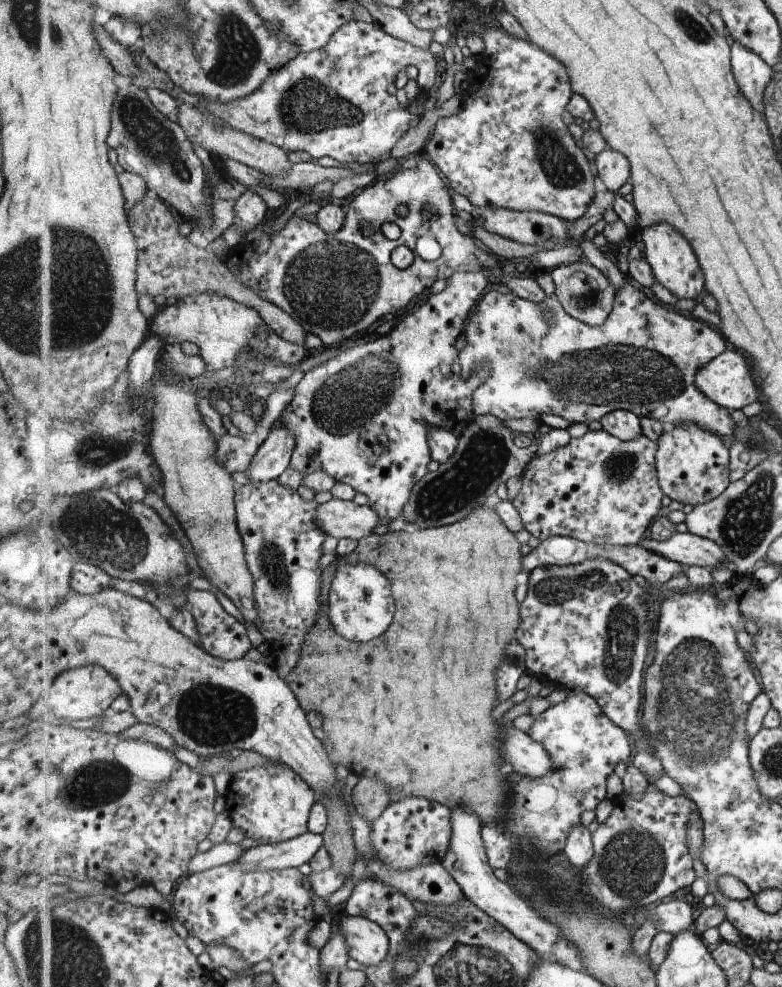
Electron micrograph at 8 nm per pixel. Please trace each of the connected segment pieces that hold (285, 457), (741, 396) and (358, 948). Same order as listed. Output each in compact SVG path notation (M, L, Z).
M281 424L275 426L246 471L250 483L261 485L277 480L287 468L290 468L295 451L295 434Z
M727 350L708 366L702 368L700 373L696 374L697 387L709 398L712 399L721 408L725 407L729 411L743 410L745 406L753 404L759 400L759 388L753 378L753 370L749 360L737 352L737 350Z
M347 915L340 920L340 932L345 936L350 958L361 966L377 965L388 958L390 939L374 921Z

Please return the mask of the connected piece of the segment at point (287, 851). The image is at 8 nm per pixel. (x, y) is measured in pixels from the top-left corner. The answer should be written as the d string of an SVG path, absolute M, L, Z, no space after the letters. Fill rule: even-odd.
M309 832L280 844L259 844L245 851L238 862L245 871L297 868L309 863L322 847L324 847L324 836Z

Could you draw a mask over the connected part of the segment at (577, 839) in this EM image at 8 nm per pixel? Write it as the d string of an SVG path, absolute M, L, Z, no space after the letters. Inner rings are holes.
M577 826L571 834L564 851L564 855L574 869L583 872L595 857L595 848L591 830L585 826Z

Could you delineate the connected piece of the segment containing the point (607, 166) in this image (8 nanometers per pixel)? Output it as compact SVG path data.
M612 148L606 149L596 156L597 176L613 193L619 190L631 180L631 164L625 154L621 154Z

